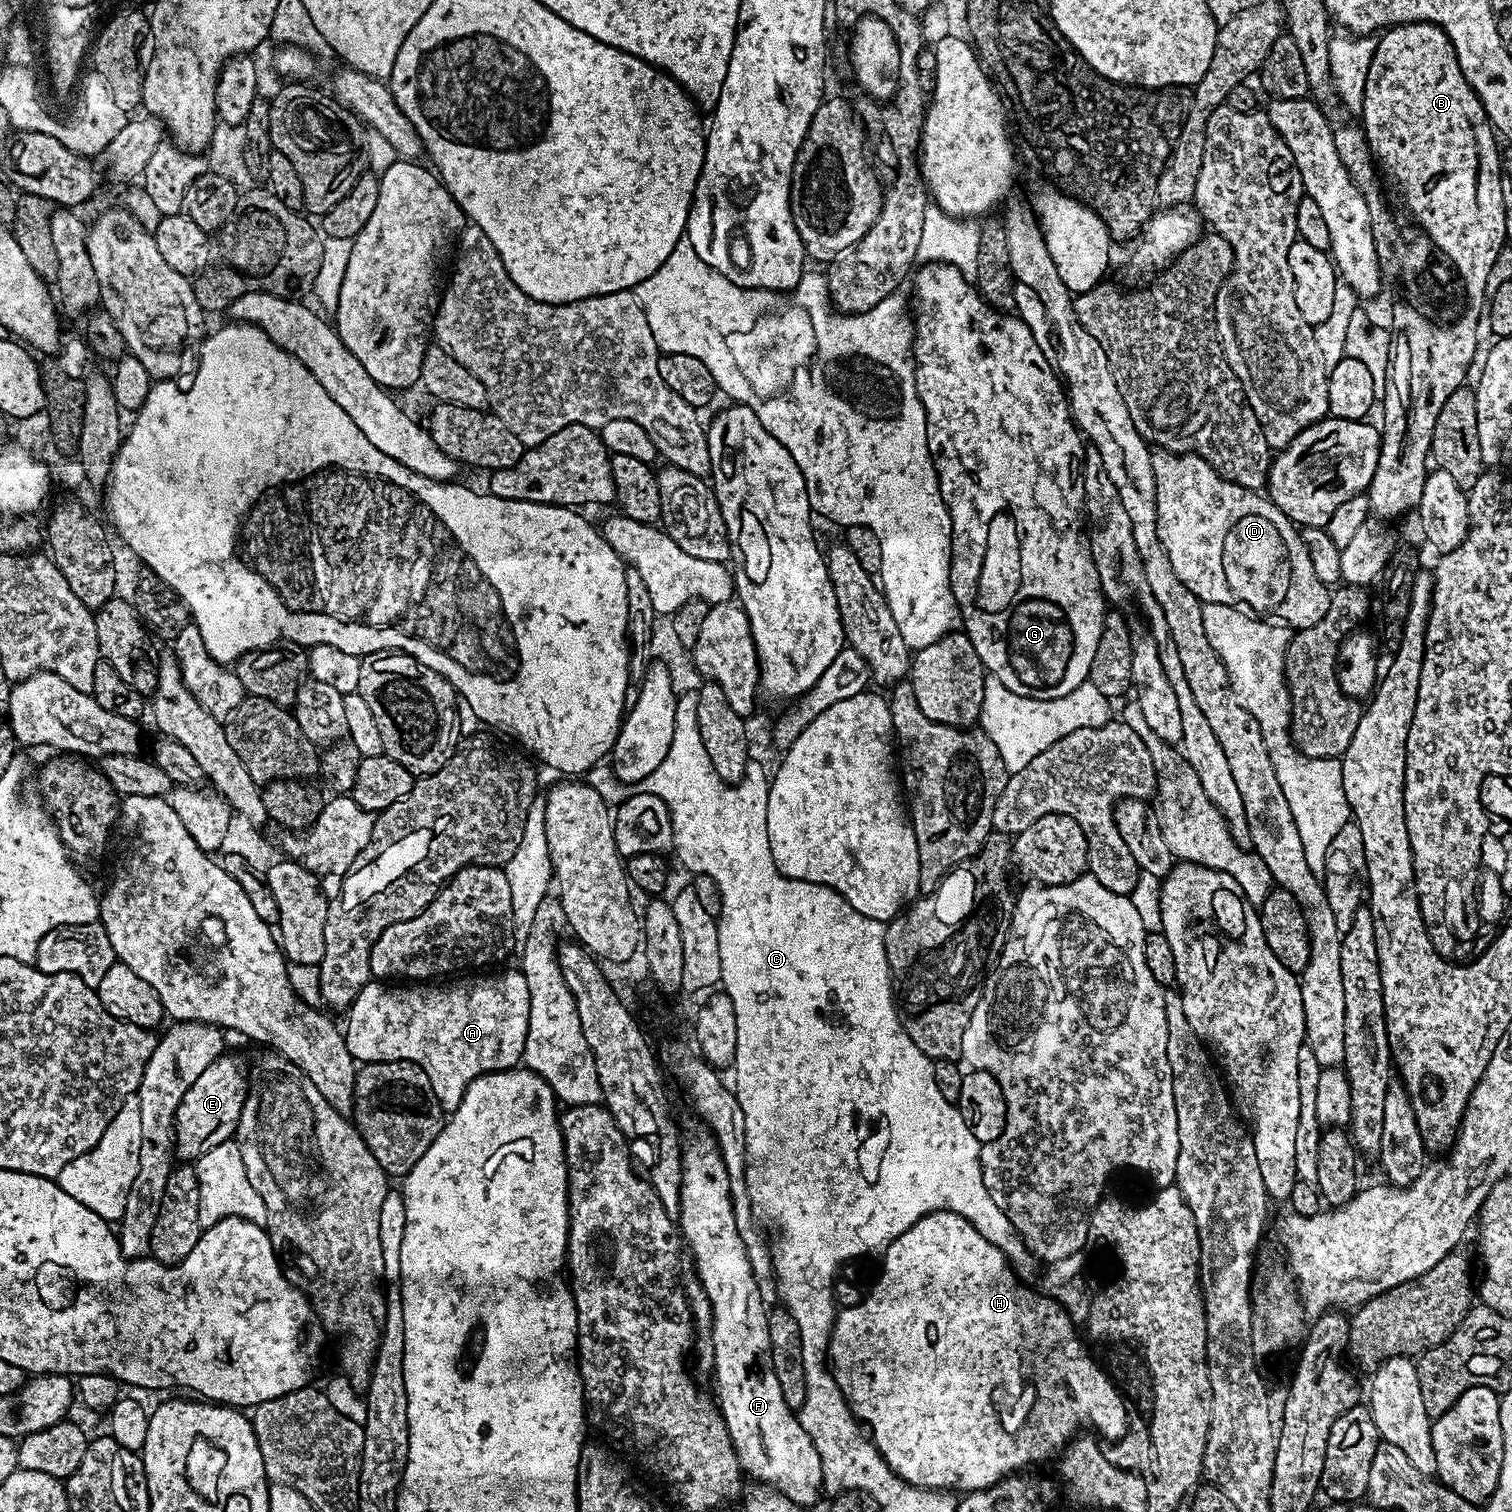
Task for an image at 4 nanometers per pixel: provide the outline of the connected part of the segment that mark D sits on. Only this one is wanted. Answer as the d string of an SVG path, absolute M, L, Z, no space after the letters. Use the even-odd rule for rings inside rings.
M1153 451L1152 469L1158 538L1162 542L1162 550L1166 550L1166 558L1170 558L1170 566L1174 566L1174 574L1186 582L1186 590L1193 592L1204 604L1225 604L1264 618L1275 618L1293 630L1314 626L1314 622L1320 621L1322 614L1330 610L1332 592L1314 572L1307 546L1300 536L1301 529L1282 514L1267 495L1225 480L1194 452ZM1280 576L1288 580L1281 600Z

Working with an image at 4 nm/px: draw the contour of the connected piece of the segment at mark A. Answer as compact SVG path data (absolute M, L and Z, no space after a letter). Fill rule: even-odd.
M513 970L501 976L484 976L465 984L448 982L416 982L411 986L389 986L384 982L369 982L347 1009L348 1028L344 1041L353 1061L378 1064L410 1058L412 1063L430 1067L433 1081L438 1082L440 1107L451 1114L462 1102L470 1082L487 1072L504 1072L523 1061L526 1030L530 1022L530 990L523 972Z

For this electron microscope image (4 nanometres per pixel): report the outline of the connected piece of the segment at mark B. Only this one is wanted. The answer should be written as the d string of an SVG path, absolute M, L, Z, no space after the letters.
M1398 24L1377 39L1374 58L1366 74L1362 127L1379 171L1396 183L1405 206L1412 211L1411 219L1456 269L1466 297L1464 317L1462 312L1459 318L1451 322L1437 322L1422 315L1407 302L1401 302L1392 312L1391 327L1395 332L1395 343L1400 343L1404 348L1416 347L1416 352L1396 350L1391 353L1382 393L1383 399L1388 399L1384 404L1384 412L1388 417L1383 427L1388 427L1389 432L1383 433L1382 440L1386 446L1381 447L1380 461L1366 495L1371 511L1376 516L1380 515L1377 517L1381 521L1388 522L1391 516L1400 516L1408 511L1411 513L1418 508L1426 468L1420 464L1404 463L1407 460L1429 459L1438 410L1442 410L1446 398L1450 398L1454 390L1465 387L1468 367L1476 356L1476 327L1479 324L1481 327L1482 313L1486 308L1486 278L1499 252L1506 247L1506 213L1502 210L1502 152L1499 147L1496 149L1498 136L1488 121L1486 110L1470 82L1466 82L1454 46L1438 24Z

